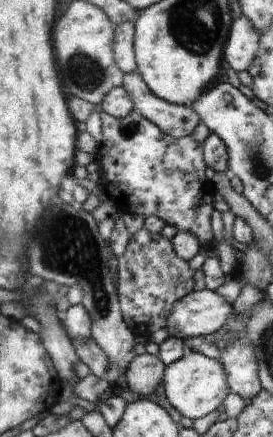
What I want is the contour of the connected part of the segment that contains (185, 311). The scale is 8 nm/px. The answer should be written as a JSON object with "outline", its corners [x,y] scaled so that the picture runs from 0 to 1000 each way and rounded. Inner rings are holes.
{"outline":[[[707,666],[634,698],[608,753],[626,771],[689,776],[828,751],[832,723],[861,719],[857,698],[791,666]]]}

